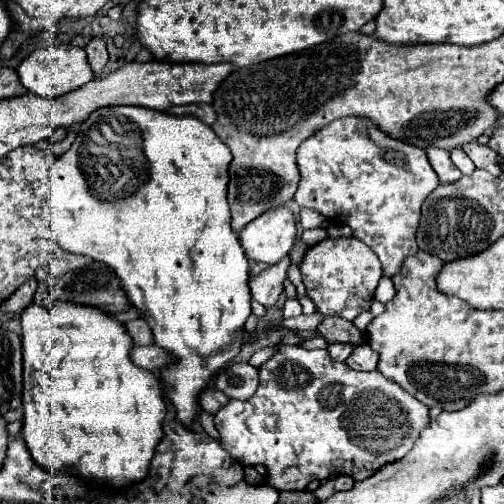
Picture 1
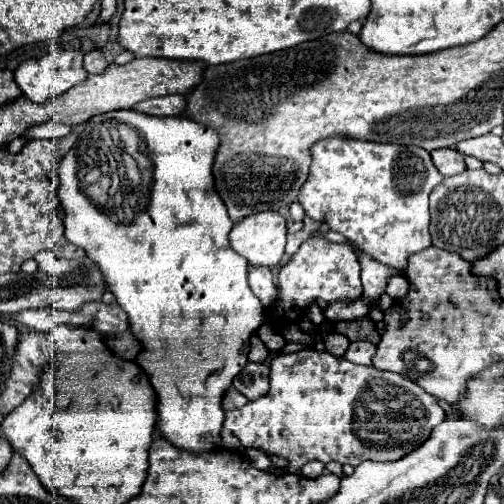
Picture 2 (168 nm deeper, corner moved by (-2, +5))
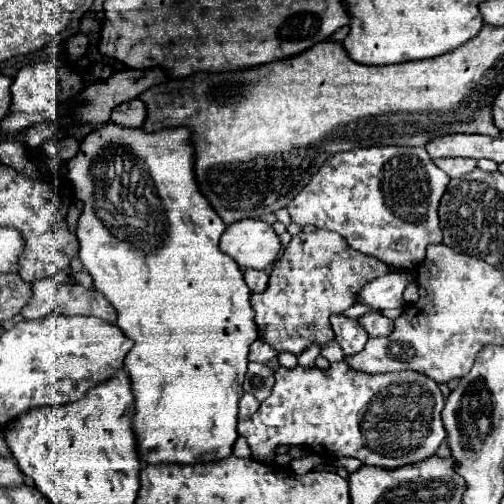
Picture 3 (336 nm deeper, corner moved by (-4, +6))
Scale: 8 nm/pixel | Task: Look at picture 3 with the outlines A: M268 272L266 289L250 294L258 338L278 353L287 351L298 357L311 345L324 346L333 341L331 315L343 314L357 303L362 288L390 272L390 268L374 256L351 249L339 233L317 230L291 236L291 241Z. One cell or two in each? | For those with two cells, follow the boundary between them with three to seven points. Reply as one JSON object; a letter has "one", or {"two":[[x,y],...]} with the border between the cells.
{"A":"one"}

